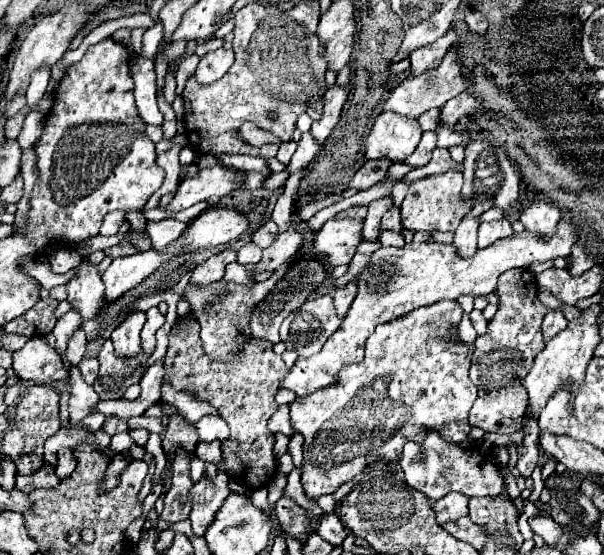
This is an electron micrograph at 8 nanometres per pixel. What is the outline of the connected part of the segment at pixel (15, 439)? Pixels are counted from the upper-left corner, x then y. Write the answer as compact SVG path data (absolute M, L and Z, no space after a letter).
M30 384L24 388L24 392L18 400L14 424L2 438L2 450L4 450L4 454L8 454L14 460L16 468L22 470L22 474L34 472L34 468L44 464L42 462L42 446L44 446L46 438L52 436L60 428L58 400L60 400L60 394L54 388L54 384Z

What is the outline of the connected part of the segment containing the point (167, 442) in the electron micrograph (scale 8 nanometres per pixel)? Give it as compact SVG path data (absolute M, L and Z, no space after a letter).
M174 416L170 418L170 424L168 424L168 430L162 438L162 448L164 452L172 458L174 452L178 448L184 448L188 452L194 450L194 444L198 442L198 434L194 430L192 424L188 424L182 416Z

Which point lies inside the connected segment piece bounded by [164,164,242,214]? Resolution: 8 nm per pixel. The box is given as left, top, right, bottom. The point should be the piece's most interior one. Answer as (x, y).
(216, 182)

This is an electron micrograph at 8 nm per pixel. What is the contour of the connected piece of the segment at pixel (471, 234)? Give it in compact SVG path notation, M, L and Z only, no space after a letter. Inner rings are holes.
M464 218L454 232L454 246L460 258L470 258L476 254L476 230L478 218Z

